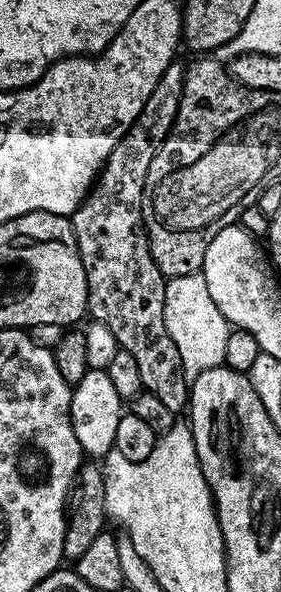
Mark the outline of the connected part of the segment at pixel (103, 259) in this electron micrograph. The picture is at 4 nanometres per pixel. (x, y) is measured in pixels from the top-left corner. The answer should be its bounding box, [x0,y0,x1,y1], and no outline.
[69,62,189,413]

